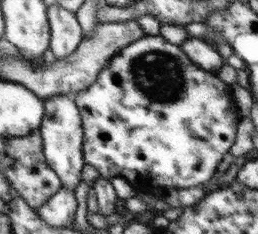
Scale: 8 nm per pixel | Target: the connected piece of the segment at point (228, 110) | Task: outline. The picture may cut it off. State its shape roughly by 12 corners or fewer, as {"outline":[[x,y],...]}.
{"outline":[[161,35],[75,96],[104,178],[206,184],[240,121]]}

